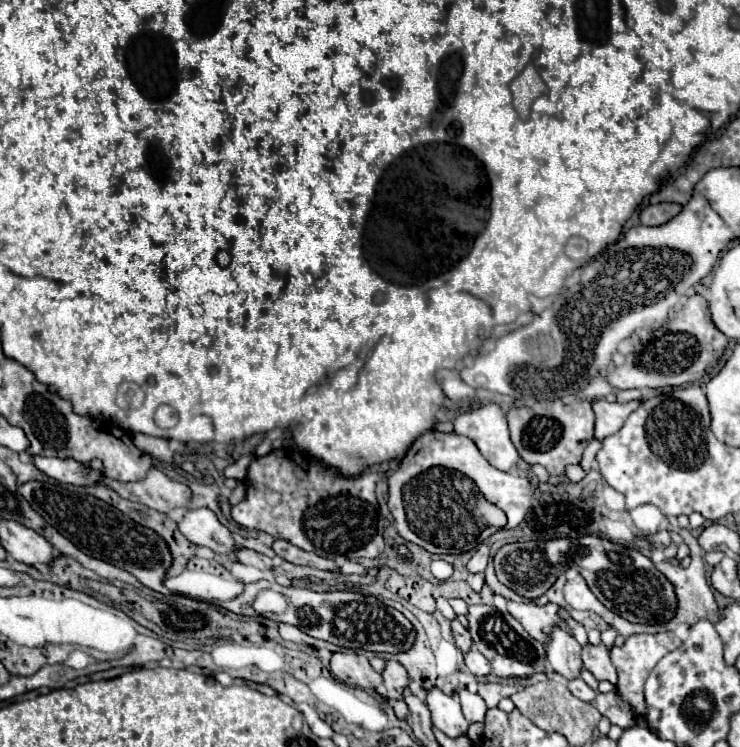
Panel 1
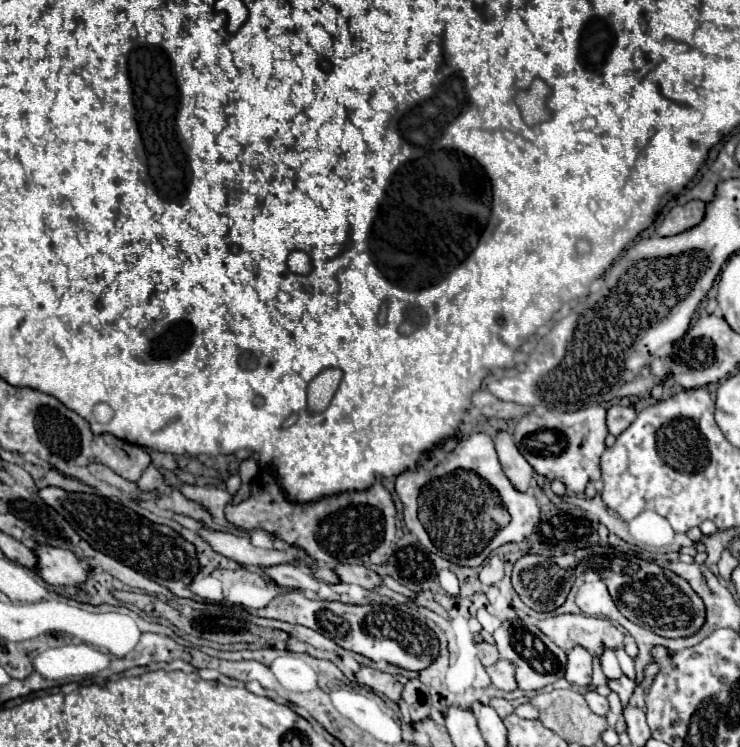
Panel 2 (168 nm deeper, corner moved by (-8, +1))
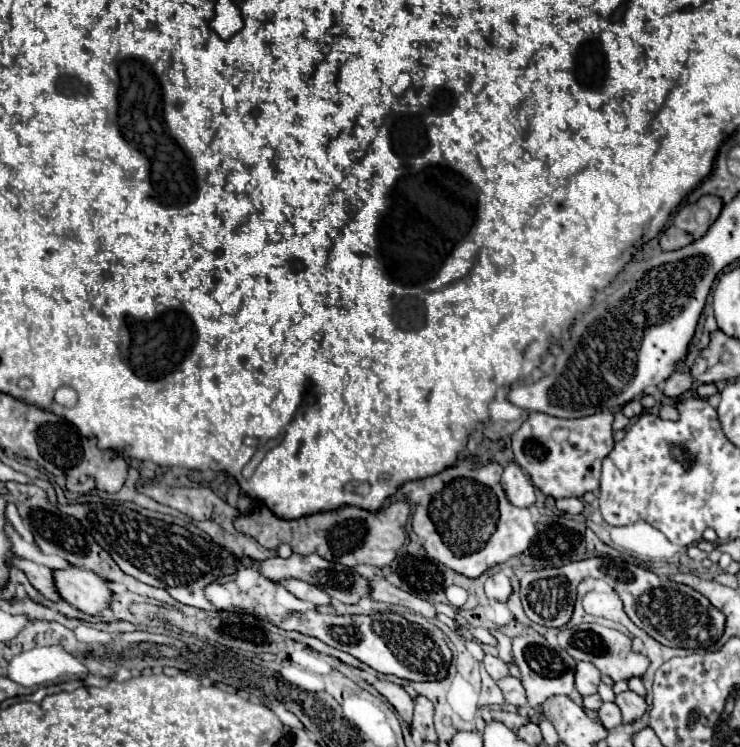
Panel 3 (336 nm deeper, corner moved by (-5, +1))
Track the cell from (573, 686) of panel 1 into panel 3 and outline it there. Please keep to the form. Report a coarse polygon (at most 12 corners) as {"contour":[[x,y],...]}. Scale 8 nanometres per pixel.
{"contour":[[605,702],[597,714],[607,730],[623,724],[621,710]]}

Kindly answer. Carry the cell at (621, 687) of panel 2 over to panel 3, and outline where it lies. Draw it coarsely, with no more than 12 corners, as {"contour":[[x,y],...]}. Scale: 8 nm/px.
{"contour":[[635,692],[617,694],[615,704],[625,724],[647,712],[647,702]]}

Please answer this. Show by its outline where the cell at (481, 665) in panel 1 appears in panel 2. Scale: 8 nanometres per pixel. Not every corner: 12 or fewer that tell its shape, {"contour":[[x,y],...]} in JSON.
{"contour":[[506,660],[486,666],[496,688],[516,688],[514,668]]}

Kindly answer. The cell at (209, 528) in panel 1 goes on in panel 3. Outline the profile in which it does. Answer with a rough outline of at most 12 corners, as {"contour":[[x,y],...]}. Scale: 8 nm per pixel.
{"contour":[[317,554],[269,558],[255,568],[273,582],[297,578],[333,600],[371,594],[355,568]]}

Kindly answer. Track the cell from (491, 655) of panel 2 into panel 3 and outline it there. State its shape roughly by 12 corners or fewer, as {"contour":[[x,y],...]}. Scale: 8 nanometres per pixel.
{"contour":[[487,654],[487,674],[493,680],[509,676],[509,668],[501,658]]}

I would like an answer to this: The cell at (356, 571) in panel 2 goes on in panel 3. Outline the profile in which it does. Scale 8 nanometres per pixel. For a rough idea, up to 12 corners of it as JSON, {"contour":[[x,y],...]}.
{"contour":[[369,580],[373,600],[407,606],[425,618],[437,618],[435,606],[415,594]]}

